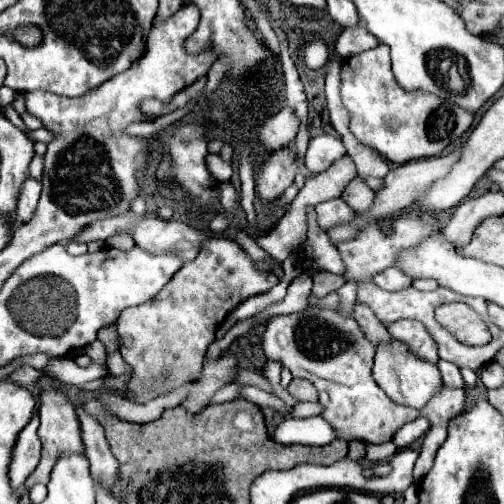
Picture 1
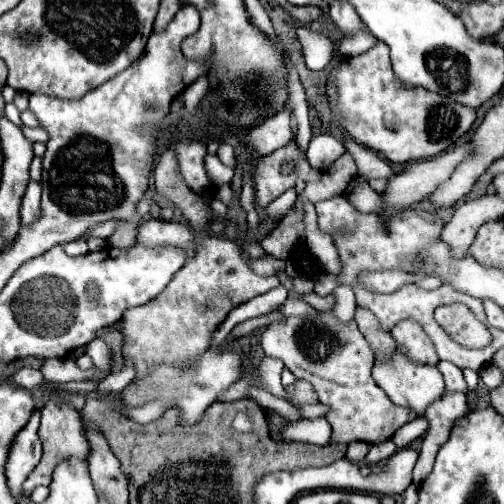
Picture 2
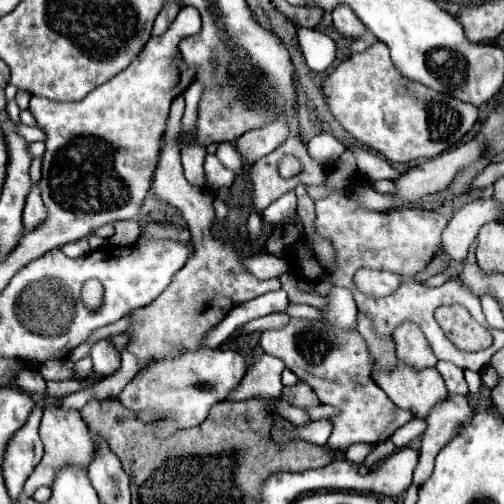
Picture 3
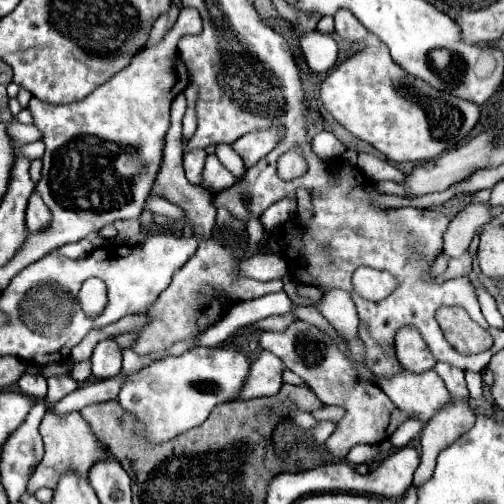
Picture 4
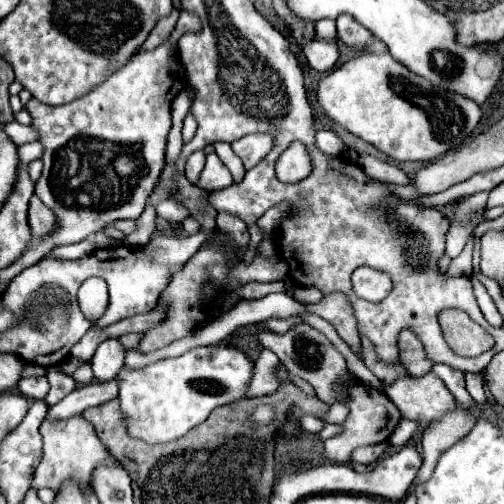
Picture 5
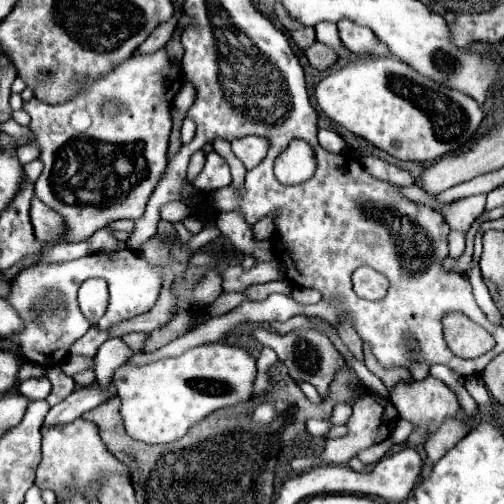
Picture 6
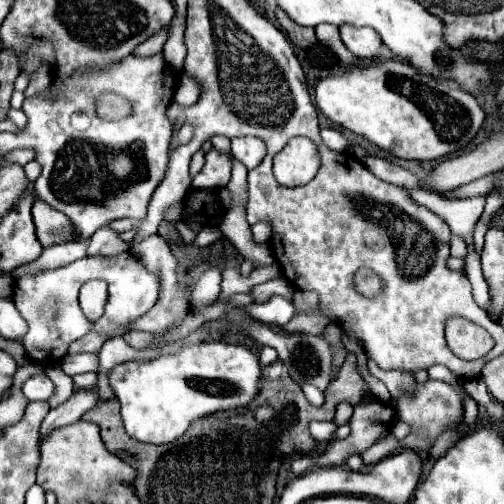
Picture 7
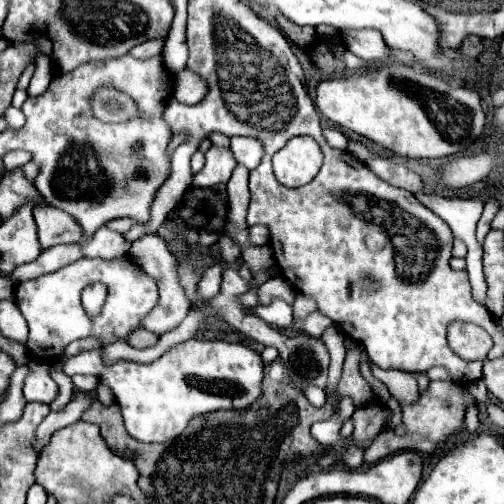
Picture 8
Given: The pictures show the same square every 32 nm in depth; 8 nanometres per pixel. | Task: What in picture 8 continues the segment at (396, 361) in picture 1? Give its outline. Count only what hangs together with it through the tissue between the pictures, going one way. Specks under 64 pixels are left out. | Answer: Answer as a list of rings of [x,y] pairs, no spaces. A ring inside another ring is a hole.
[[[430,382],[428,388],[424,392],[420,392],[416,402],[400,404],[402,422],[406,424],[408,432],[404,436],[396,436],[392,430],[386,430],[380,436],[376,436],[376,440],[364,452],[364,462],[374,464],[374,462],[382,460],[384,456],[390,456],[398,450],[416,450],[416,452],[432,454],[442,440],[446,440],[462,430],[464,412],[470,402],[474,402],[474,398],[464,386],[458,386],[454,382]]]

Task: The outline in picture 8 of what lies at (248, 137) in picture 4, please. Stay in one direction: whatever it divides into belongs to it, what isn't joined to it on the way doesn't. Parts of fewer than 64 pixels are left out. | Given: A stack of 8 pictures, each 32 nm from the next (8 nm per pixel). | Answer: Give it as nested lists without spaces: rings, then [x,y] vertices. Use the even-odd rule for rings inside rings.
[[[232,138],[230,150],[236,150],[238,164],[244,164],[248,170],[254,170],[262,156],[264,156],[264,144],[258,138]]]

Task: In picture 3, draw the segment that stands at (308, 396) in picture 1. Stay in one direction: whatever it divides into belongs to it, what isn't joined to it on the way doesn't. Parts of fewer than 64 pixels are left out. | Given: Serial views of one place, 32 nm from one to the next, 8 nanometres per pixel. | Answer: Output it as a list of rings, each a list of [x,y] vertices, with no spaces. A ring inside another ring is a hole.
[[[298,382],[294,386],[286,386],[284,394],[282,394],[282,400],[286,400],[292,406],[298,406],[298,408],[308,408],[308,406],[320,404],[316,394],[314,394],[314,390],[306,382]]]

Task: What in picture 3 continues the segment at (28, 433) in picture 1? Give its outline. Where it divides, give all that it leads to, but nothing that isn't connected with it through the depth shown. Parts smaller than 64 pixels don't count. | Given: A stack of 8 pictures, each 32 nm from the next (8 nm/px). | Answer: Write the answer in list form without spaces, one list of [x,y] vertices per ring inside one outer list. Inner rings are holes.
[[[36,406],[28,418],[28,422],[12,436],[6,446],[4,456],[4,480],[6,488],[16,500],[22,494],[22,486],[34,466],[42,460],[42,442],[38,436],[38,424],[42,418],[42,408]]]

